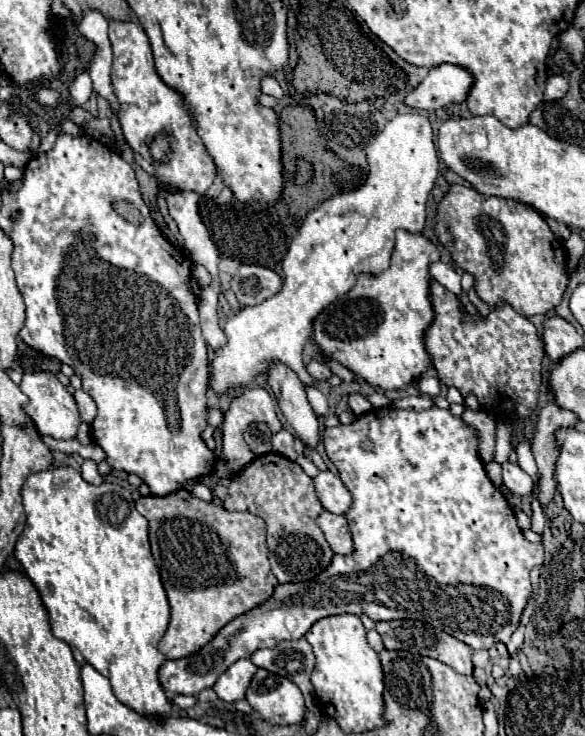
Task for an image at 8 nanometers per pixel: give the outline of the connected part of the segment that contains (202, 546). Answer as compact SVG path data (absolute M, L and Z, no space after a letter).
M177 490L173 494L167 494L167 496L145 496L145 498L139 498L137 500L137 510L149 520L149 542L151 542L151 552L153 552L153 558L155 558L155 564L161 572L161 582L163 582L163 588L167 592L167 598L169 598L169 606L171 606L171 622L169 622L169 628L165 632L165 636L161 638L159 642L159 652L169 658L169 660L177 660L177 658L185 658L185 656L191 656L195 652L199 652L209 640L213 640L213 636L227 624L231 622L233 618L253 610L255 606L263 604L265 600L269 600L273 596L273 590L275 586L279 584L275 574L271 572L269 568L269 548L267 548L267 542L265 542L265 522L251 514L251 512L229 512L225 510L223 506L217 506L213 502L203 502L199 498L195 498L193 494L185 492L185 490Z

